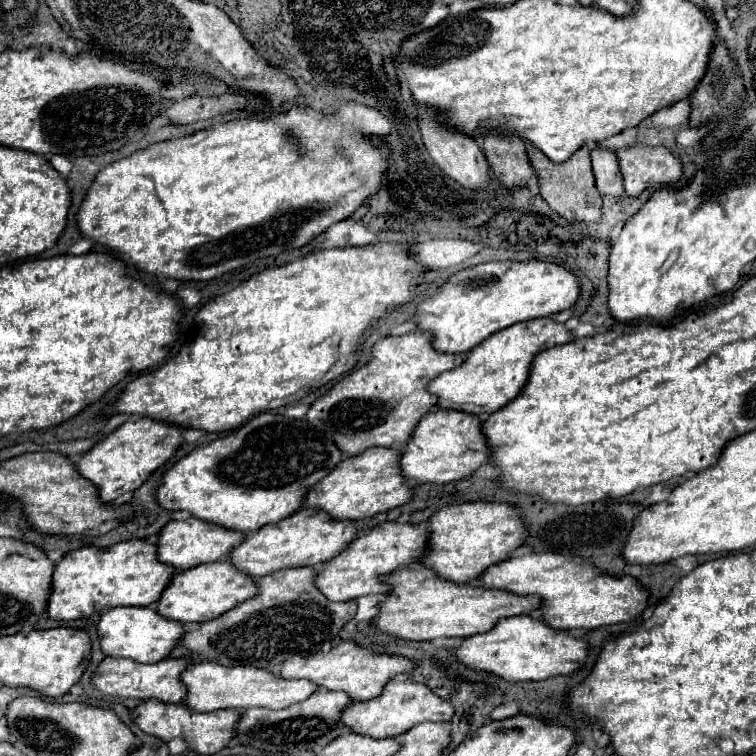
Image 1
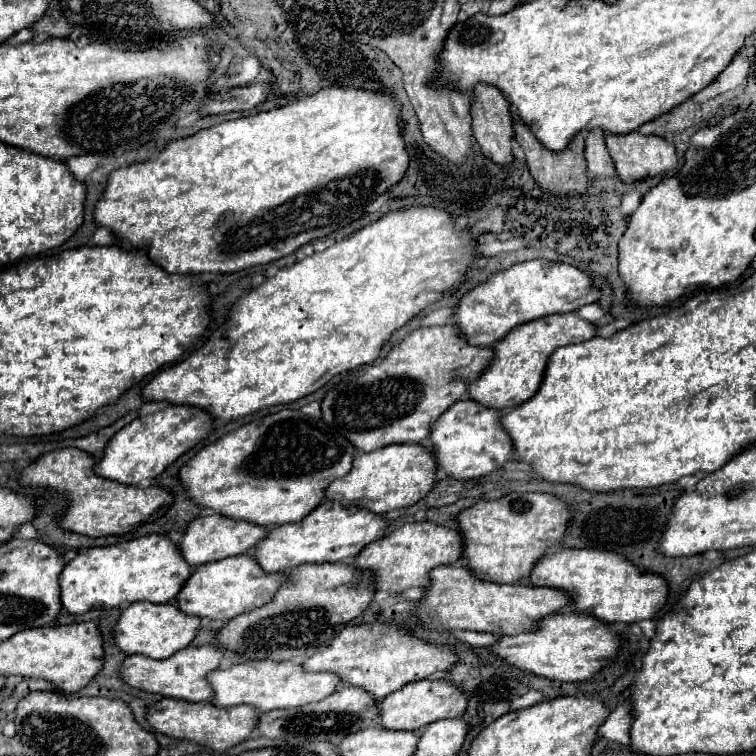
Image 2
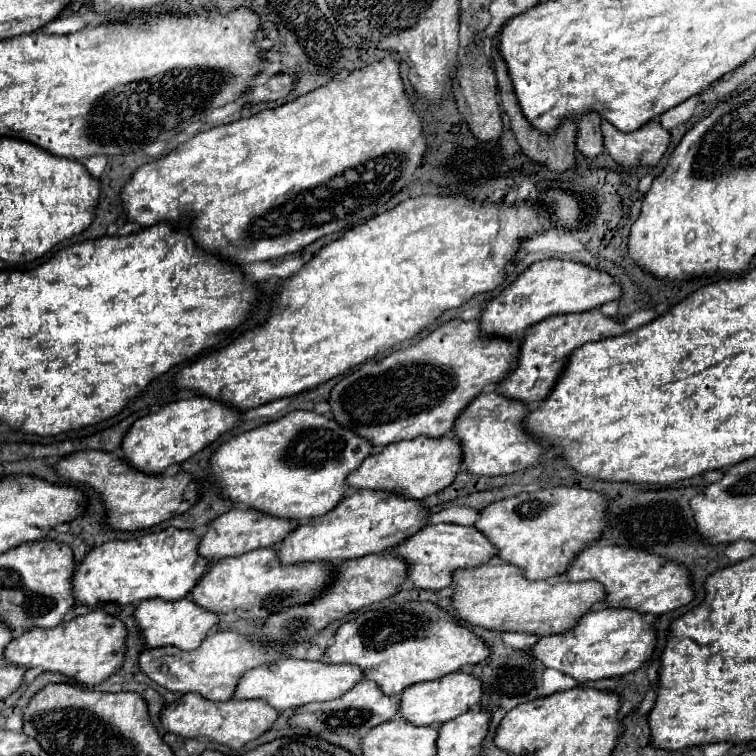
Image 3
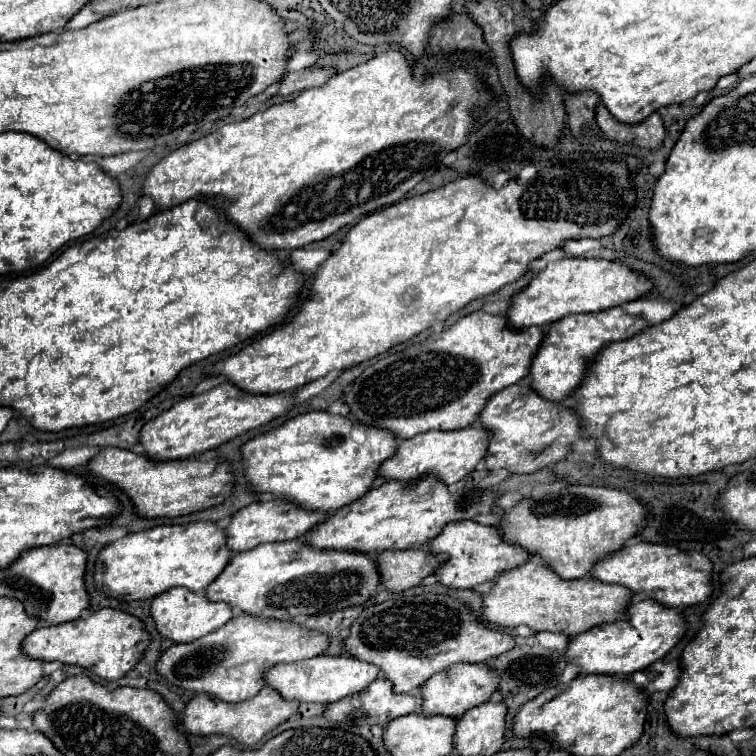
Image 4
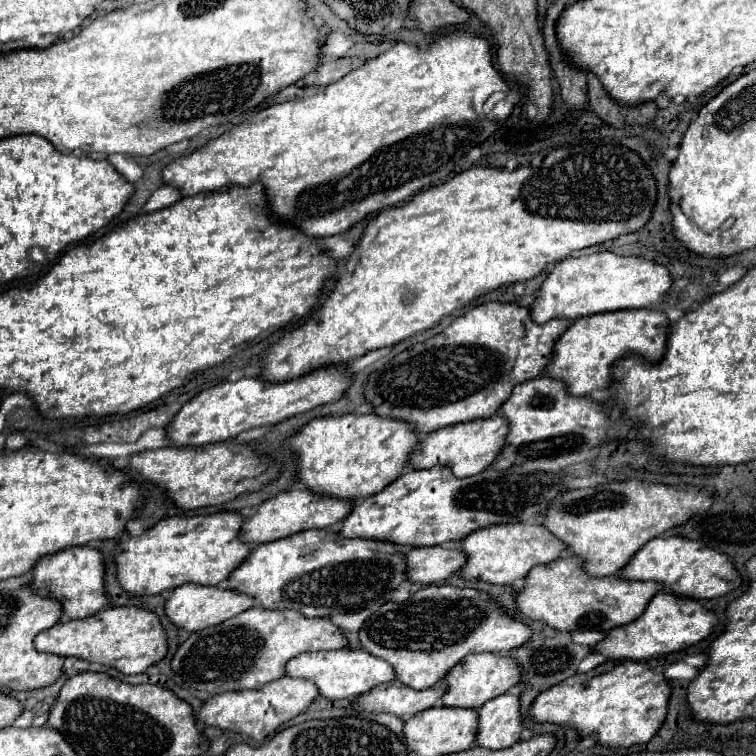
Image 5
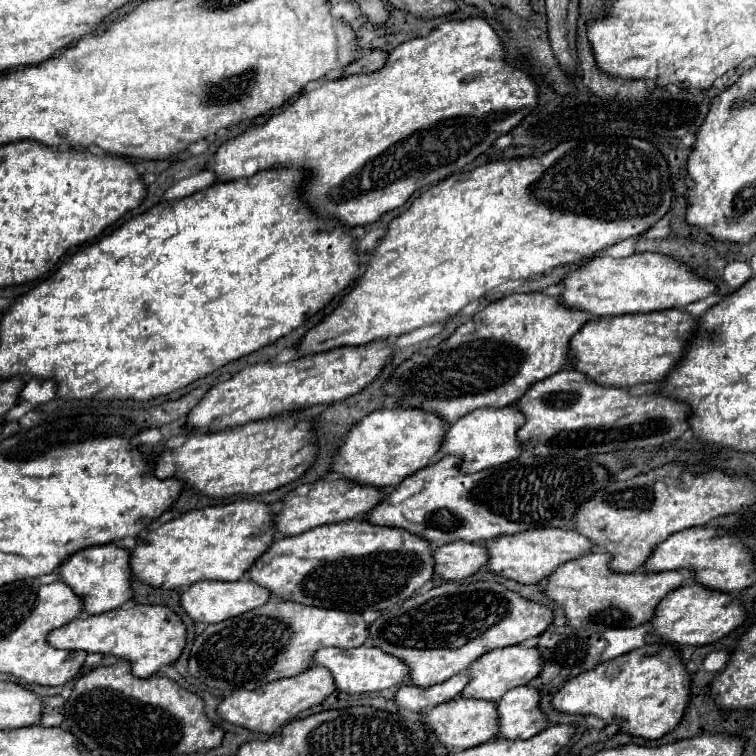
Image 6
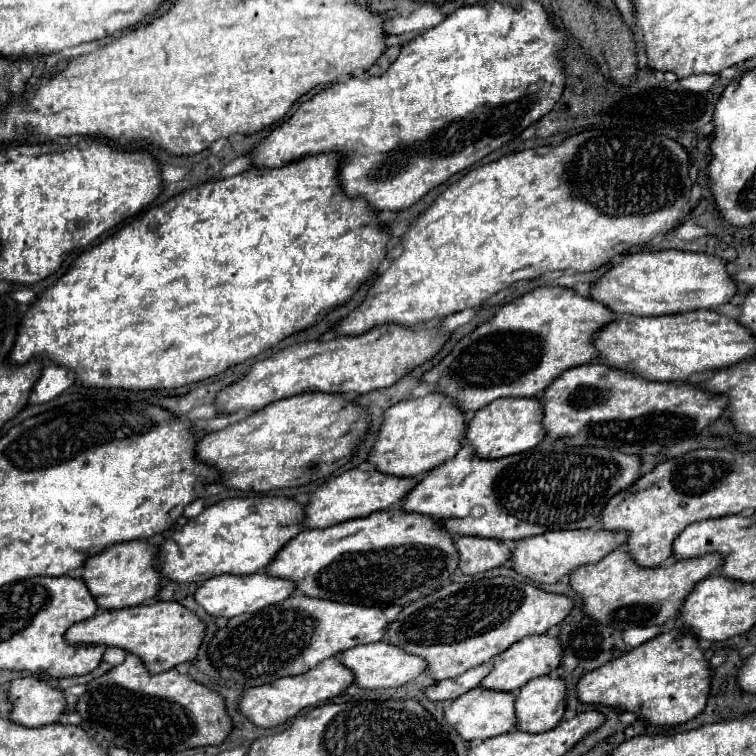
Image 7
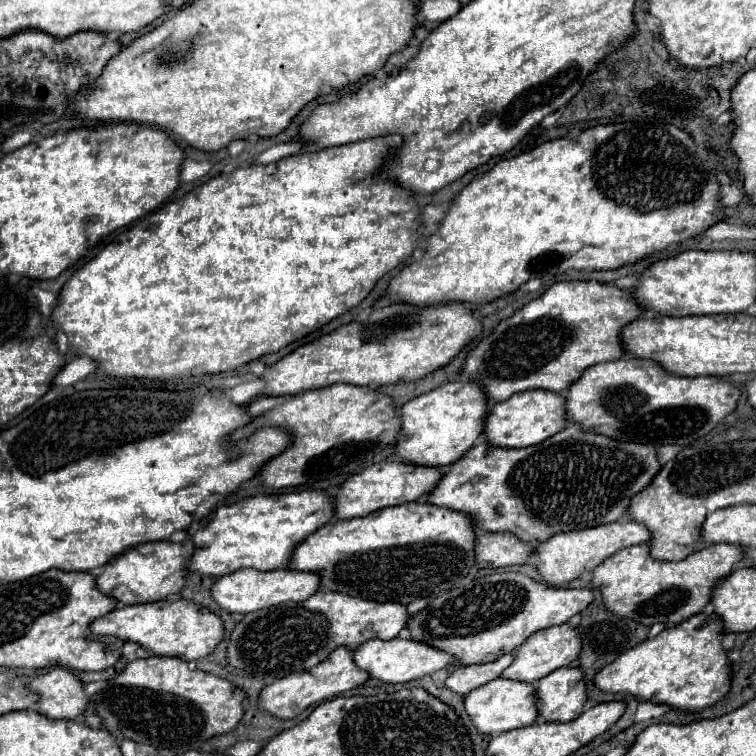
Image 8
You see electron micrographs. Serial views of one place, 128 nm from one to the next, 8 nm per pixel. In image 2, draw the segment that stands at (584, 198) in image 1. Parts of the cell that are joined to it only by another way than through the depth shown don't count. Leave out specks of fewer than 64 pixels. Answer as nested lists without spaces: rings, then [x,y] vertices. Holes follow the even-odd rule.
[[[514,116],[514,138],[522,146],[522,150],[526,154],[528,170],[532,172],[532,176],[540,184],[540,188],[554,192],[554,194],[560,194],[560,196],[586,192],[588,168],[586,168],[586,160],[584,160],[584,132],[580,132],[580,136],[574,136],[570,140],[568,148],[564,148],[562,152],[552,152],[538,142],[538,138],[532,134],[532,130],[526,124],[522,124],[522,120],[518,116]]]

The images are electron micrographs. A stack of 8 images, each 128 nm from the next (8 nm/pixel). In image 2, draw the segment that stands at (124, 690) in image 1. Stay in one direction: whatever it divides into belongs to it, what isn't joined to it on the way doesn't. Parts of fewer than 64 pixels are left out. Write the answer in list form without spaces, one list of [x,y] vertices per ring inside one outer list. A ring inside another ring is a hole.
[[[204,644],[204,646],[186,646],[184,650],[178,650],[170,658],[164,660],[152,660],[148,656],[128,656],[120,668],[124,674],[124,682],[130,684],[132,688],[154,692],[160,696],[170,696],[170,698],[182,698],[190,702],[208,702],[212,698],[212,688],[208,688],[208,672],[214,672],[220,668],[224,652],[214,646],[214,644]]]

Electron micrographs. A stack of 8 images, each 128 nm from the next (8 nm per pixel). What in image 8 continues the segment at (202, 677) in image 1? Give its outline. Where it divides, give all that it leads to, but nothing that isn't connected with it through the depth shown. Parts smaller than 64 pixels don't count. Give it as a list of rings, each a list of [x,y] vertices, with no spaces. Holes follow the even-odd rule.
[[[392,638],[392,640],[368,640],[354,652],[354,662],[368,670],[372,678],[378,678],[382,682],[410,682],[416,678],[422,678],[426,674],[434,674],[442,668],[448,668],[456,664],[456,658],[448,652],[440,652],[428,644],[418,644],[412,638]]]

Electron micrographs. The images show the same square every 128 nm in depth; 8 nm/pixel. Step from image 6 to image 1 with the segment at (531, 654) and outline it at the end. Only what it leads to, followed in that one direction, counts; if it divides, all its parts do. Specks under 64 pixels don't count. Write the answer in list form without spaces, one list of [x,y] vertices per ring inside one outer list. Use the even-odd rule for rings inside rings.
[[[392,680],[388,682],[388,686],[384,688],[384,692],[372,700],[366,702],[352,702],[344,714],[342,714],[342,722],[354,730],[356,734],[364,734],[364,736],[372,736],[372,738],[394,738],[400,736],[404,732],[408,732],[408,728],[420,724],[420,722],[448,722],[454,716],[454,708],[448,700],[442,700],[440,696],[436,696],[428,686],[420,684],[420,682],[412,682],[412,680]]]

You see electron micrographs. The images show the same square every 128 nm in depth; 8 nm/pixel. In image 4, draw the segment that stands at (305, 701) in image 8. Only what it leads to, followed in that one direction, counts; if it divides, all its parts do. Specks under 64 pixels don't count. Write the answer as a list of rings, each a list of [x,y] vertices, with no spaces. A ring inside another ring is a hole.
[[[264,686],[254,698],[244,700],[244,702],[236,702],[236,704],[228,704],[220,698],[208,696],[208,694],[196,694],[188,704],[186,710],[182,714],[182,724],[184,730],[188,734],[230,734],[232,738],[236,738],[240,744],[244,746],[254,746],[258,744],[270,730],[274,730],[278,724],[286,722],[300,704],[284,700],[276,690]]]

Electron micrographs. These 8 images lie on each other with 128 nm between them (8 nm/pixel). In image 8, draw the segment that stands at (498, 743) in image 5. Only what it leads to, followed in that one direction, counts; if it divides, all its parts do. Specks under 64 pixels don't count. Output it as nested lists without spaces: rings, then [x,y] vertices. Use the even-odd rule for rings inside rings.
[[[564,666],[536,682],[538,710],[544,722],[570,722],[584,712],[586,682],[576,666]]]

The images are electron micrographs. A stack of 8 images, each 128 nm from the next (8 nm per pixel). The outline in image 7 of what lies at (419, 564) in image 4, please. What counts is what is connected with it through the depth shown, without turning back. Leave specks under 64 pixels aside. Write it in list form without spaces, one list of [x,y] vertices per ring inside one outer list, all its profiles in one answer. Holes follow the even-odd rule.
[[[460,536],[456,538],[456,546],[460,552],[460,570],[464,574],[480,574],[498,568],[512,556],[508,544],[496,538]]]

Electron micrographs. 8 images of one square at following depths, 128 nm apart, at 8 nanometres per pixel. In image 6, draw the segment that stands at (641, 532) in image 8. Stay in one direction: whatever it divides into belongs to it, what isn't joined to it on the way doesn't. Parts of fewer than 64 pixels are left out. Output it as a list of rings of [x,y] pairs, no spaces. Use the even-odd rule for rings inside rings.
[[[536,528],[536,530],[512,534],[512,536],[494,538],[490,542],[486,542],[486,548],[490,554],[490,570],[494,574],[512,578],[520,584],[538,584],[544,578],[548,578],[558,568],[558,564],[580,558],[582,554],[590,552],[594,548],[594,544],[586,536],[580,536],[574,530]]]

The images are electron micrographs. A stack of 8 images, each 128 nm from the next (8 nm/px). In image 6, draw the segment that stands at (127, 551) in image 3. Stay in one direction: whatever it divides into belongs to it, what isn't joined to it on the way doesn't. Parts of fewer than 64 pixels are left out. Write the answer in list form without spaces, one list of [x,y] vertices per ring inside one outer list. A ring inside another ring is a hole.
[[[236,500],[182,514],[148,532],[132,550],[132,572],[150,586],[174,590],[198,580],[240,580],[274,542],[274,514],[266,502]]]

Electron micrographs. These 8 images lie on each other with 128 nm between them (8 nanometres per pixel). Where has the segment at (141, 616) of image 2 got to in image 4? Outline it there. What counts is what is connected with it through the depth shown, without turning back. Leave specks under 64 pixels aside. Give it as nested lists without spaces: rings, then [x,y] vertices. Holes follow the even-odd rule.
[[[170,588],[168,592],[160,594],[152,602],[152,618],[156,622],[158,632],[172,642],[194,642],[208,632],[224,626],[234,616],[232,606],[224,602],[212,602],[206,598],[204,592],[190,592],[188,588]]]

